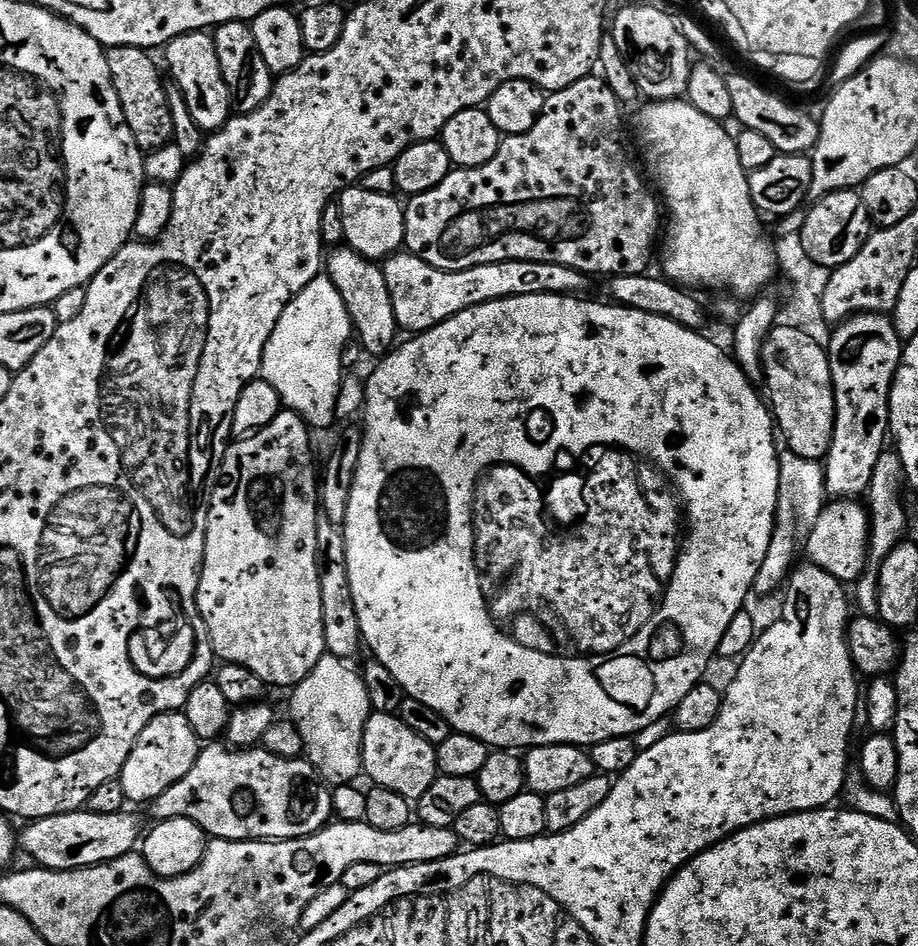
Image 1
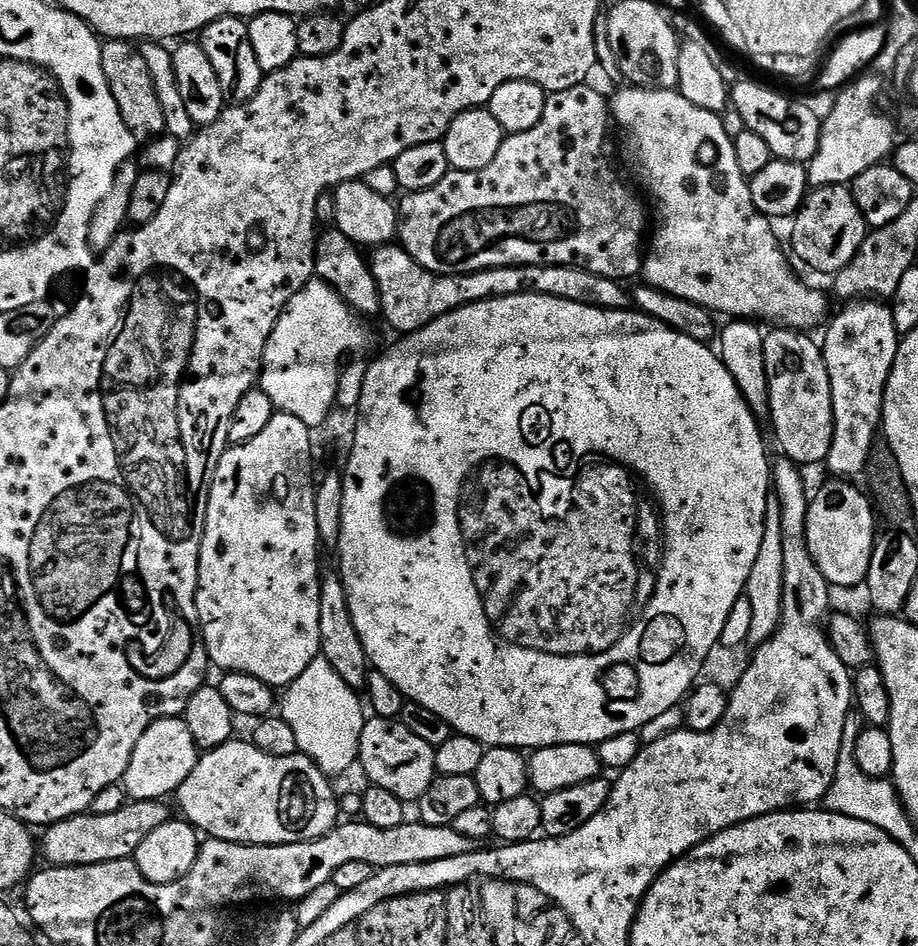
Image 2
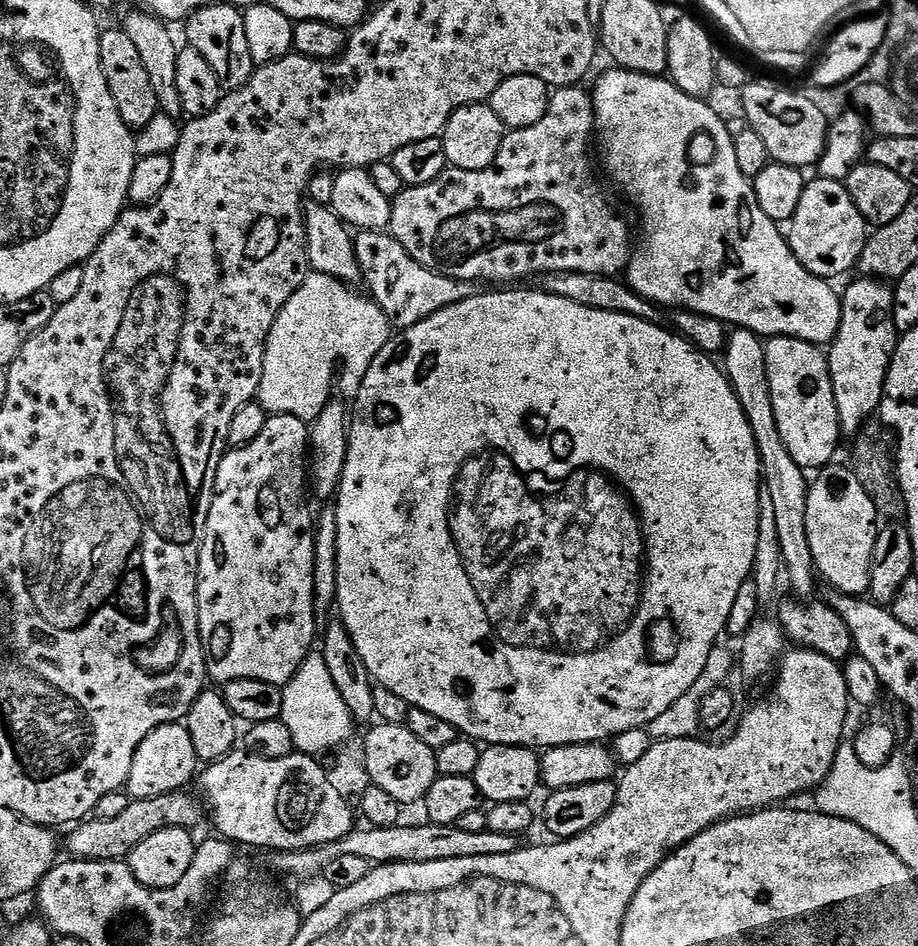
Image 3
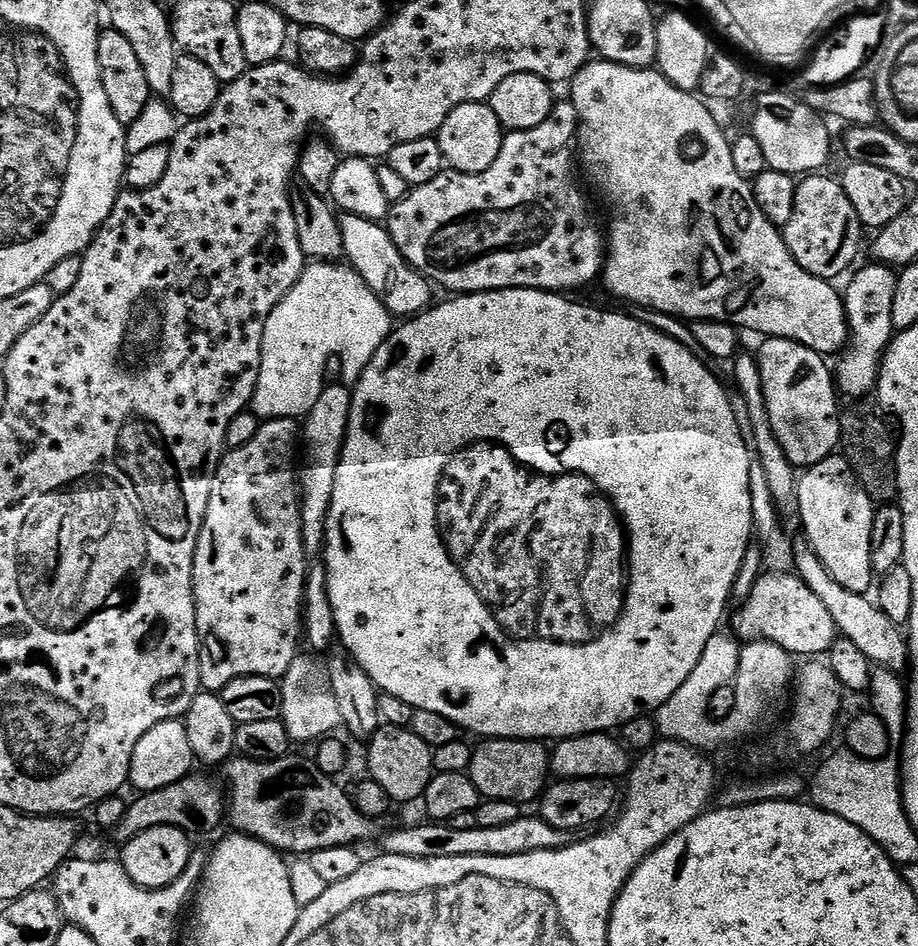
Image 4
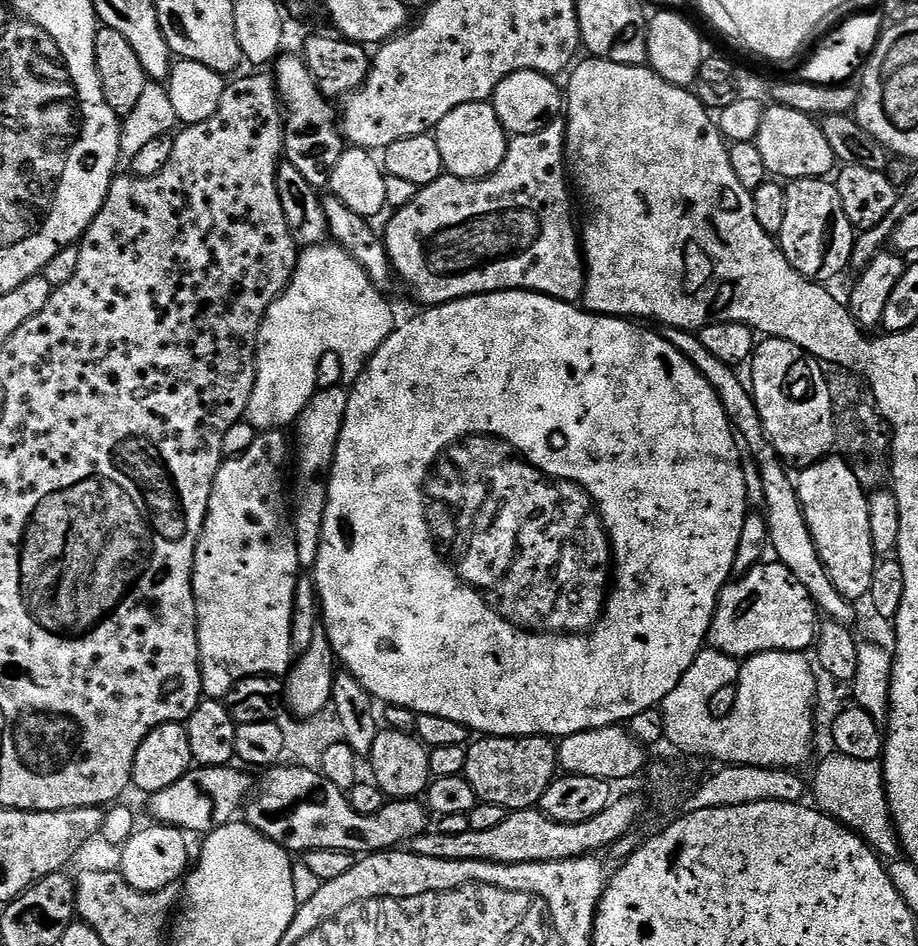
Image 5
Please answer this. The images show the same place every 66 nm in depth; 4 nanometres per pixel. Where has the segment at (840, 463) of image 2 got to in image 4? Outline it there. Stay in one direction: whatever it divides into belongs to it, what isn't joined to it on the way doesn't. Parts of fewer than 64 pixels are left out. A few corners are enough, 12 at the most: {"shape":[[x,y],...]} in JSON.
{"shape":[[868,262],[842,288],[849,341],[837,391],[875,389],[894,335],[897,273]]}

